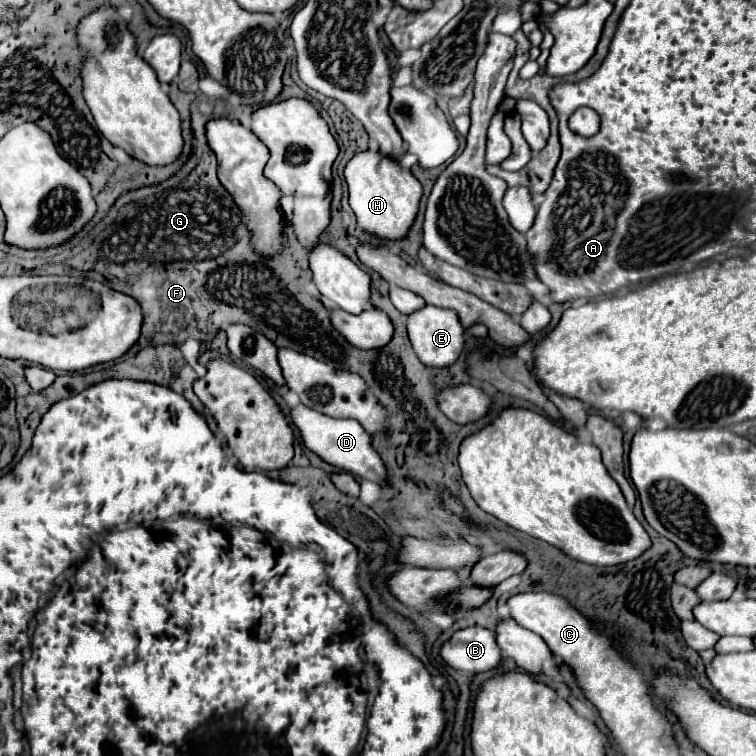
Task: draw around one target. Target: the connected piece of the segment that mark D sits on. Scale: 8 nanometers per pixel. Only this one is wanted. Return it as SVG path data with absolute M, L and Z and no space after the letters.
M298 404L290 410L290 420L298 428L304 446L308 450L312 450L314 454L318 454L324 462L328 462L340 470L352 472L358 478L372 480L376 484L384 484L386 468L384 468L380 456L370 446L370 434L358 424L358 420L332 418L332 416L326 416L322 412L312 410L312 408L306 408L304 404Z

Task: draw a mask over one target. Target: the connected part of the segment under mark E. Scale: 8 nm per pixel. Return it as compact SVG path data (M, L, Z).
M424 306L422 310L408 316L408 336L418 360L428 368L450 368L464 350L464 330L456 312Z

